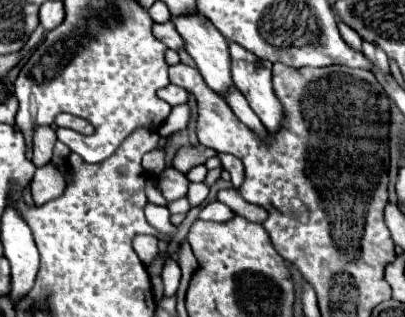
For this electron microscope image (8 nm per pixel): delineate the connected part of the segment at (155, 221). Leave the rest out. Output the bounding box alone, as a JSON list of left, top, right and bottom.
[144,203,178,237]

